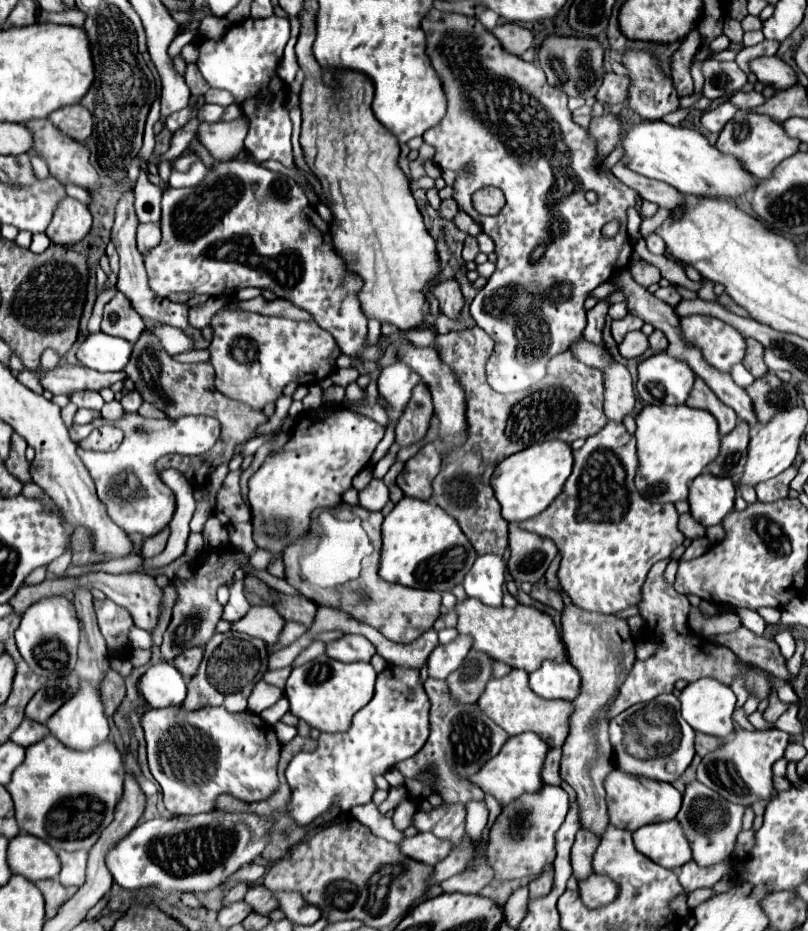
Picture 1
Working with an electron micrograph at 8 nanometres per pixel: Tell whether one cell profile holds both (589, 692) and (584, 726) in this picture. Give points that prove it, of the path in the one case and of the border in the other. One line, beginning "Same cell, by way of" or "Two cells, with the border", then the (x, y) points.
Same cell, by way of (587, 709)

